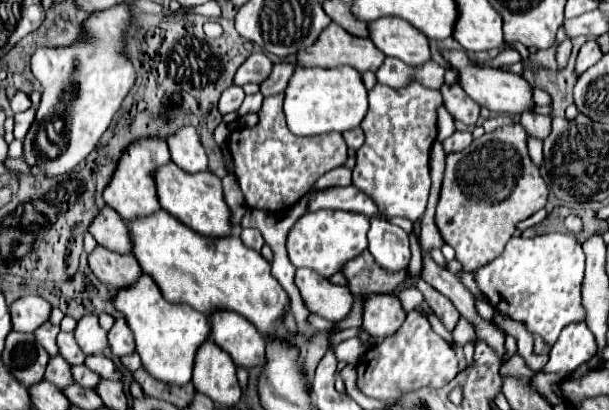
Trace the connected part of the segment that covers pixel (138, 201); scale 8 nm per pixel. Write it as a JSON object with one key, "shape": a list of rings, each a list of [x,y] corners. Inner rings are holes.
{"shape":[[[145,138],[145,140],[139,140],[133,146],[129,146],[119,160],[115,176],[111,178],[109,186],[103,192],[107,206],[111,206],[127,224],[131,224],[135,218],[145,218],[147,214],[159,212],[161,206],[159,206],[153,174],[159,166],[165,166],[167,162],[171,162],[171,154],[169,154],[165,140]]]}

